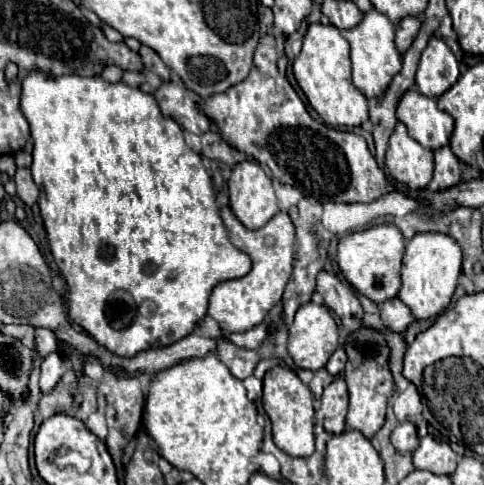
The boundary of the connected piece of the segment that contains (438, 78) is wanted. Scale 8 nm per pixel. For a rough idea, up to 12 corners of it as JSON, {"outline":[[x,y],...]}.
{"outline":[[442,38],[422,52],[416,88],[444,94],[460,76],[459,62]]}

